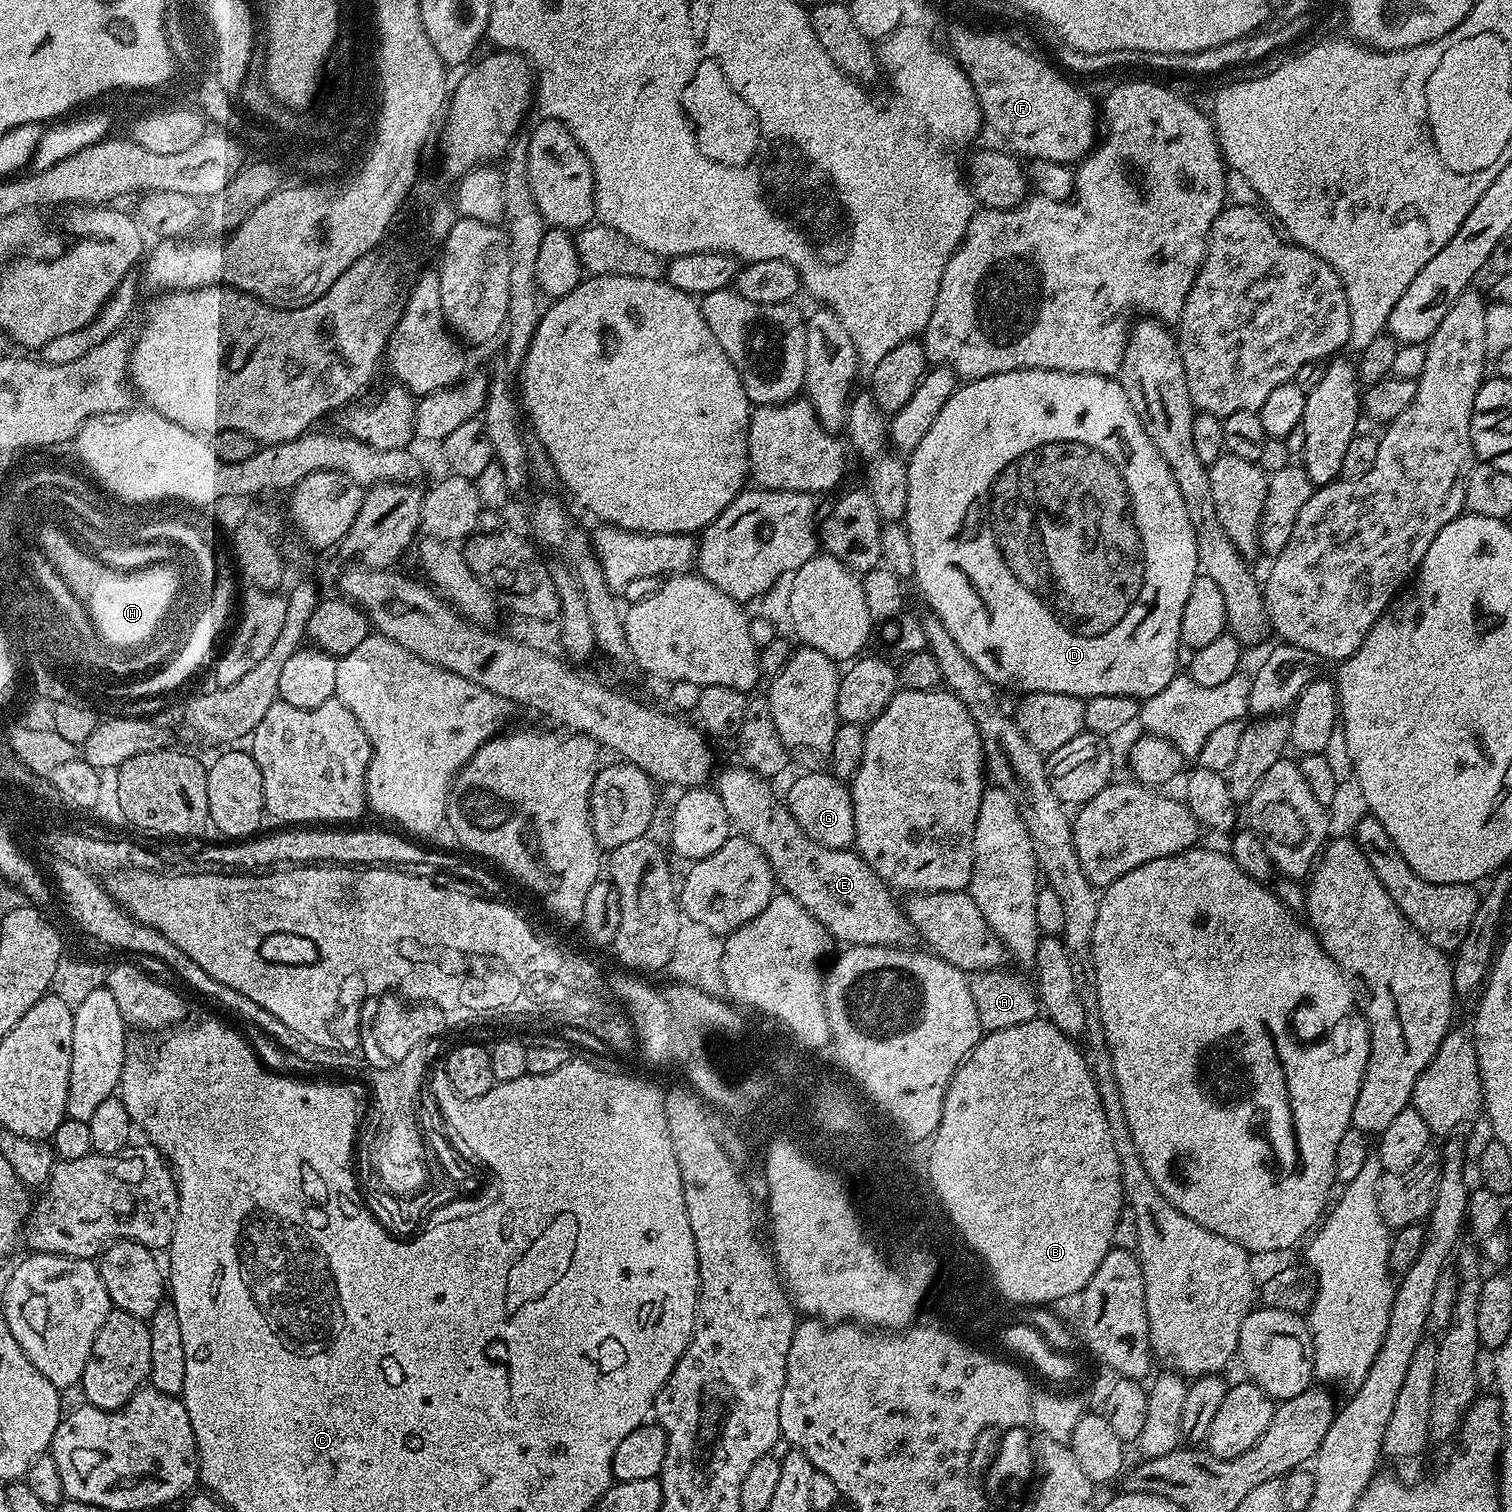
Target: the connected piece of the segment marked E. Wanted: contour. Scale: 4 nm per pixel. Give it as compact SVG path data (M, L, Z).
M735 766L736 768L724 768L715 773L714 791L722 798L722 806L726 806L728 821L739 835L746 837L762 854L766 854L766 862L770 862L772 877L777 885L787 895L793 896L818 923L827 930L833 941L841 940L841 945L851 946L886 946L887 948L908 948L911 940L917 939L914 926L908 921L903 907L894 897L893 889L889 888L874 870L860 856L859 852L846 848L831 848L814 842L798 826L794 814L790 814L787 803L780 800L772 793L772 788L767 779L751 772L749 768Z

